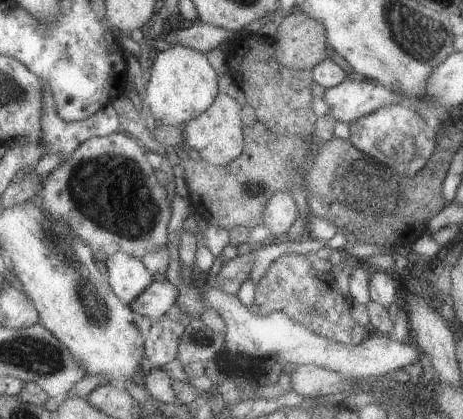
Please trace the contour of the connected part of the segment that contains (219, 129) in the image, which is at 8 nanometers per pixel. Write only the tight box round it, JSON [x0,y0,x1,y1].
[182,93,243,166]

